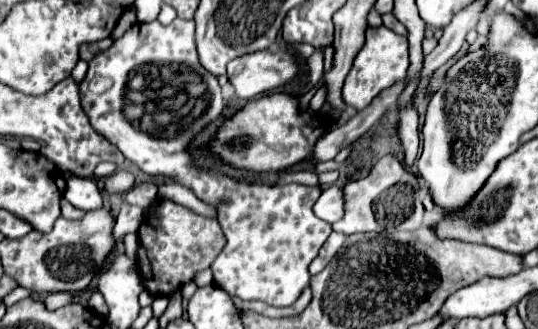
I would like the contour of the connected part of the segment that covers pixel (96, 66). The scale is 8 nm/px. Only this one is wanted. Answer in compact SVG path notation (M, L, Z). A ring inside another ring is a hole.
M174 19L170 25L162 25L160 21L132 25L120 39L114 41L114 45L108 51L104 51L104 53L96 55L96 59L92 59L92 63L88 65L86 79L80 83L80 95L82 95L82 109L90 117L92 127L98 133L102 133L106 139L110 139L124 153L126 159L136 163L148 175L166 175L166 177L178 181L186 189L194 191L194 195L200 201L208 203L216 209L216 217L218 217L220 227L226 235L226 245L224 245L222 253L212 263L214 283L220 289L224 289L232 297L240 297L246 301L258 299L258 301L264 301L274 307L287 307L298 299L302 289L308 287L308 281L310 281L308 265L318 257L320 247L326 243L326 239L332 233L332 225L318 219L312 211L314 203L320 197L320 187L308 187L308 185L300 185L300 183L254 185L254 183L236 179L232 175L226 175L222 171L214 171L214 169L208 171L208 169L202 169L196 165L196 161L190 153L190 143L194 141L194 137L198 133L202 133L214 119L218 119L222 115L224 101L212 99L212 75L198 61L192 21ZM134 77L142 77L142 79L138 79L138 81L142 81L138 85L142 89L136 89ZM146 77L160 77L160 85L156 87L156 85L152 85L152 81L144 81ZM142 117L152 119L148 127L142 127L142 121L144 121Z

